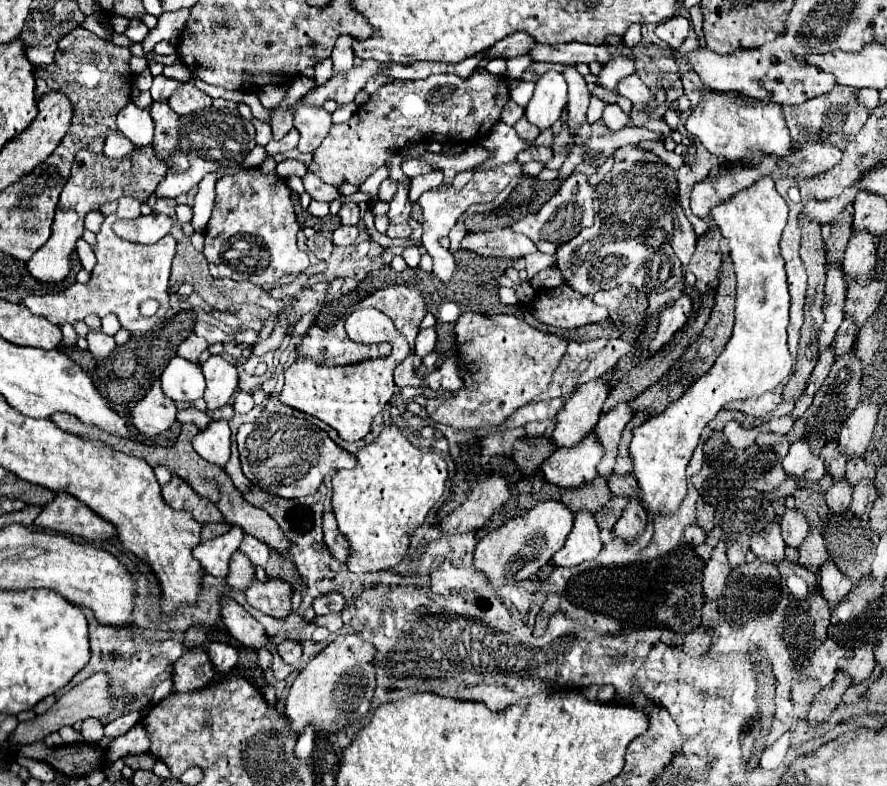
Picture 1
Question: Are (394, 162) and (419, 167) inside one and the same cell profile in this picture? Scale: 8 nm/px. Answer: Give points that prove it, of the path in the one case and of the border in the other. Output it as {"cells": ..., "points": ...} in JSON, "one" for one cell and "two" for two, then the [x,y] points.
{"cells":"two","points":[[404,158],[401,170],[411,179]]}

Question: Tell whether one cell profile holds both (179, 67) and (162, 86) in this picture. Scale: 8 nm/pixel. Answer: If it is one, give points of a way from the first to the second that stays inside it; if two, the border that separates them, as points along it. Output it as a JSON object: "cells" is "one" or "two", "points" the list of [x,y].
{"cells":"two","points":[[163,74],[165,76],[168,76],[169,78],[174,78],[180,81],[188,82]]}

